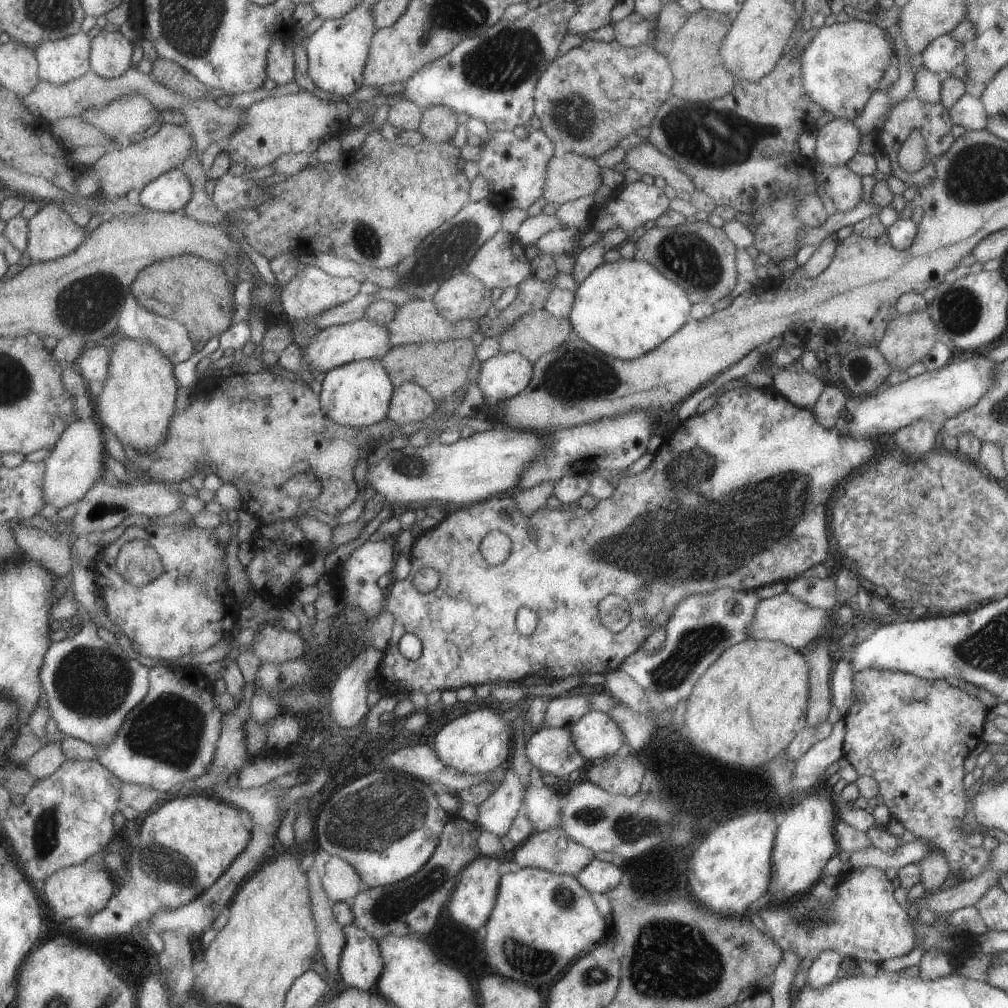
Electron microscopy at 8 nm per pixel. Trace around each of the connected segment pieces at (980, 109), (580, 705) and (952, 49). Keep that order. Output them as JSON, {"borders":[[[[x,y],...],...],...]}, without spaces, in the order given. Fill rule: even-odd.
{"borders":[[[[965,93],[947,110],[954,124],[962,126],[966,131],[978,131],[986,128],[987,119],[984,106],[977,96]]],[[[589,696],[555,697],[548,704],[544,727],[572,727],[589,710]]],[[[950,33],[938,36],[932,40],[919,54],[919,63],[925,69],[945,77],[957,64],[962,64],[966,57],[963,53],[963,44],[952,39]]]]}

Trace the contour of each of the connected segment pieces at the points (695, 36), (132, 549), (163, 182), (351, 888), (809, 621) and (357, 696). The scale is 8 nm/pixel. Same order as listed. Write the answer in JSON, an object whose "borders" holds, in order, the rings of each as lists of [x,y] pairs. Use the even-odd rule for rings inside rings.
{"borders":[[[[701,8],[697,12],[689,13],[665,52],[673,77],[671,95],[686,101],[705,102],[721,98],[732,90],[734,76],[724,67],[718,55],[732,21],[727,15],[711,9]]],[[[145,539],[136,540],[122,549],[118,571],[131,584],[143,586],[157,580],[164,571],[161,555]]],[[[180,168],[173,169],[149,183],[139,195],[139,203],[147,209],[172,213],[191,200],[193,184]]],[[[339,855],[331,857],[326,864],[322,880],[333,903],[337,901],[351,903],[360,892],[370,889],[360,872],[347,859]]],[[[789,591],[761,599],[754,612],[753,622],[748,626],[748,639],[779,641],[798,651],[804,651],[823,637],[831,628],[831,611],[812,607],[810,604],[797,600]]],[[[365,645],[356,657],[340,672],[330,690],[332,696],[331,720],[341,728],[355,728],[361,724],[369,712],[369,680],[377,678],[385,658],[385,653],[376,646]]]]}

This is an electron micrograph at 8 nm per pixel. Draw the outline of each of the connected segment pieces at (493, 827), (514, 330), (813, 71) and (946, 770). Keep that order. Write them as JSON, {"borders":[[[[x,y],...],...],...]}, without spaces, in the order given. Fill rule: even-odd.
{"borders":[[[[512,767],[503,784],[480,807],[477,824],[482,830],[498,834],[508,834],[517,816],[524,812],[526,806],[526,790],[519,780],[519,774]]],[[[547,309],[533,311],[523,315],[499,340],[499,350],[503,353],[524,354],[533,364],[543,355],[555,351],[562,344],[569,342],[569,334],[575,331],[570,318],[560,319]]],[[[859,15],[844,23],[819,27],[800,58],[803,90],[824,108],[824,112],[853,121],[861,114],[873,91],[879,89],[885,68],[897,64],[890,37],[893,41],[892,30],[880,28],[871,18]]],[[[866,668],[855,672],[852,678],[853,694],[851,696],[852,703],[849,710],[846,712],[844,719],[844,737],[842,740],[842,756],[853,766],[857,775],[865,775],[871,777],[877,785],[877,790],[883,804],[889,810],[892,818],[899,821],[905,830],[909,830],[915,838],[921,839],[924,843],[931,846],[932,849],[937,849],[945,857],[950,874],[955,875],[958,882],[972,879],[974,876],[980,875],[986,869],[988,860],[990,859],[990,851],[983,848],[972,847],[965,842],[964,832],[962,831],[962,822],[964,821],[965,808],[967,804],[965,793],[962,785],[963,760],[970,752],[980,743],[983,743],[981,734],[985,721],[985,715],[988,711],[987,707],[981,703],[978,698],[968,696],[962,690],[952,687],[945,679],[935,679],[928,681],[915,675],[901,672],[890,671],[878,668]]]]}

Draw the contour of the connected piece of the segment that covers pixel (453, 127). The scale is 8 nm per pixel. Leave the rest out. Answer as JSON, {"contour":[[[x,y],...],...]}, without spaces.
{"contour":[[[433,105],[424,108],[422,113],[420,131],[428,140],[437,144],[451,143],[460,124],[458,112],[450,106]]]}

